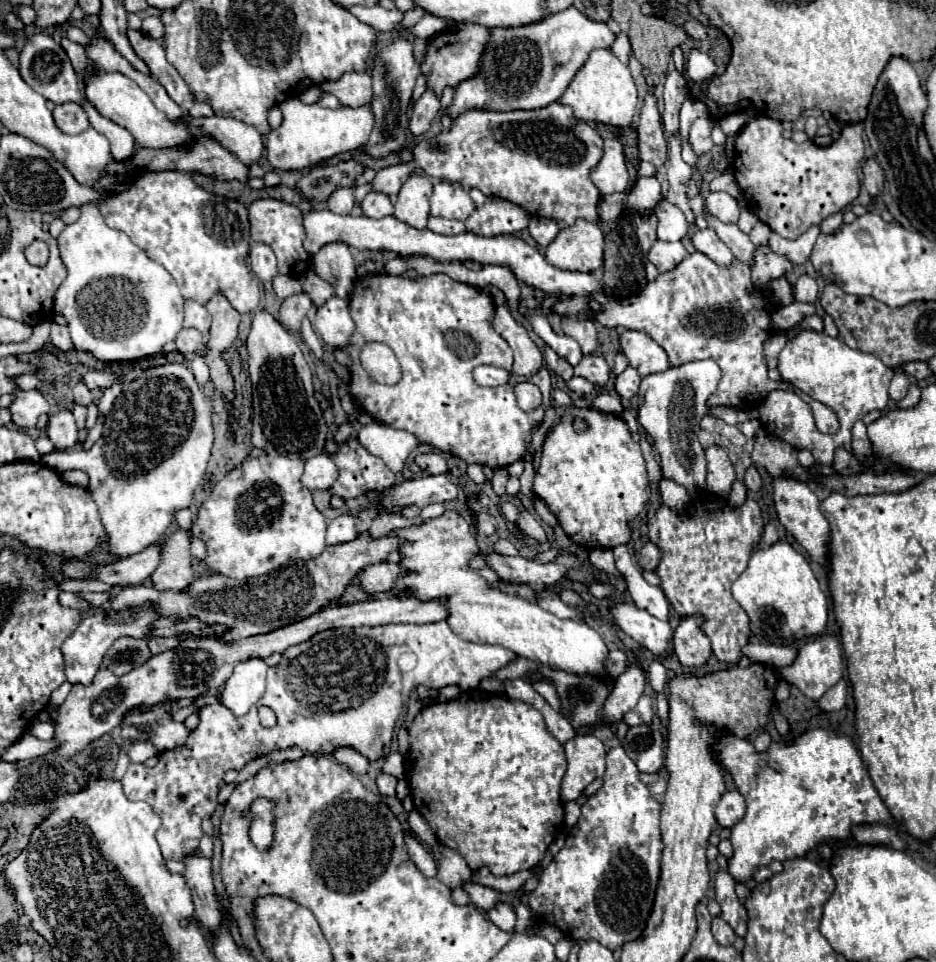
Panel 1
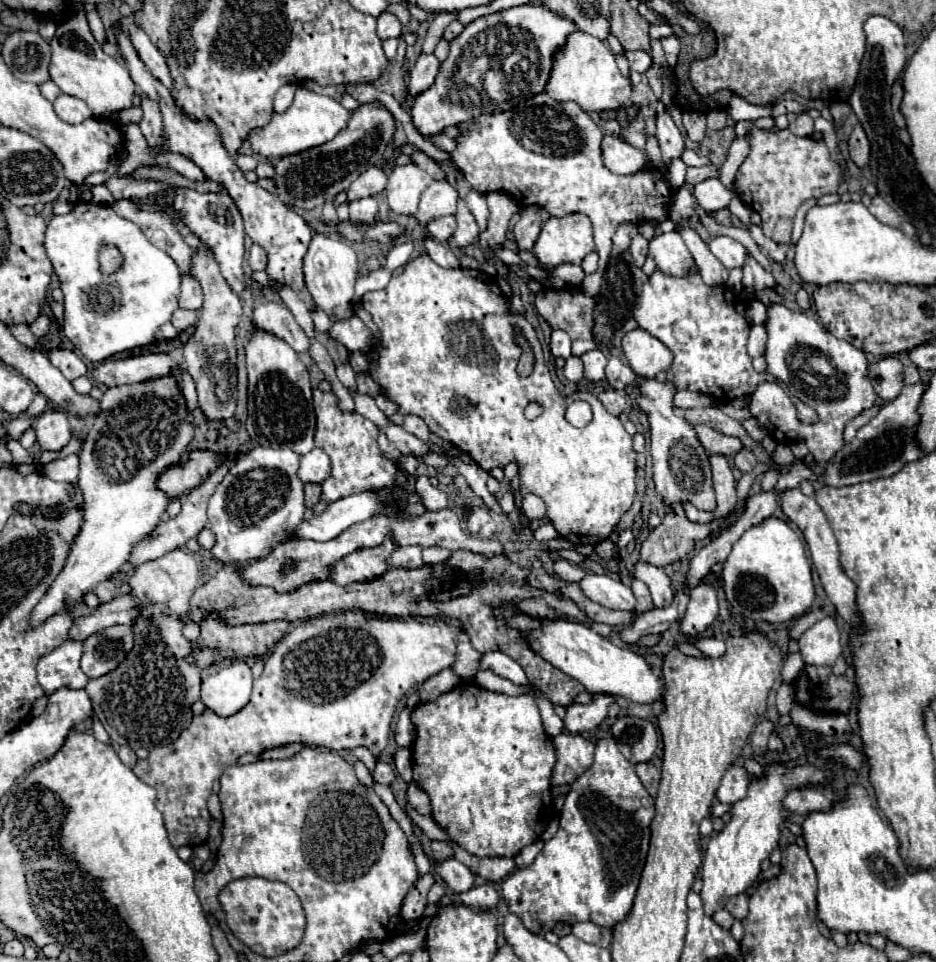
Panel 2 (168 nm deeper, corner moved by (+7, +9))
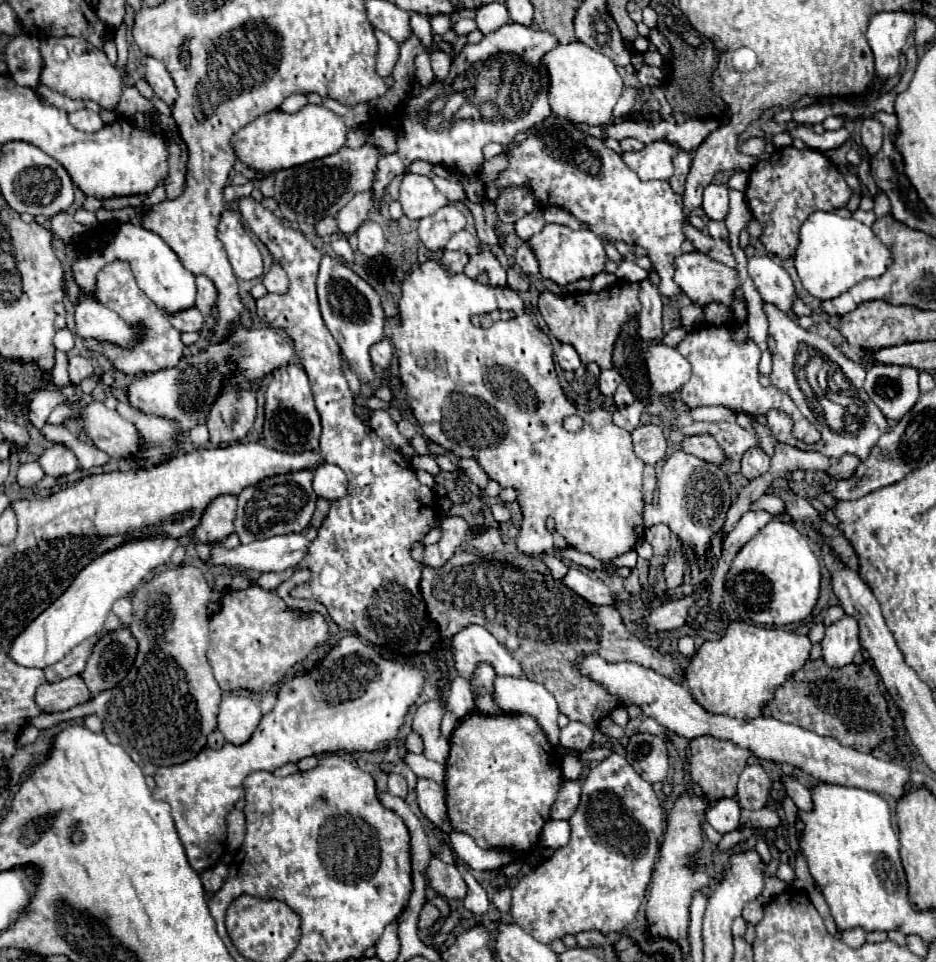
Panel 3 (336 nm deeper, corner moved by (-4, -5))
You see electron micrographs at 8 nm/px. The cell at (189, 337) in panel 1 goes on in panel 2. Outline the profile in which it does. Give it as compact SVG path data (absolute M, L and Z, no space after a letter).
M177 308L177 312L173 312L171 322L173 322L173 326L177 330L185 330L185 328L189 328L189 326L193 326L197 322L197 312L185 310L185 308Z

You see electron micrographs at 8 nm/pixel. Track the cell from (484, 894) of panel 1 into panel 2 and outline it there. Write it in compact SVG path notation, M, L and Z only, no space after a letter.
M447 858L443 862L435 864L435 874L439 874L439 878L453 890L453 892L467 892L473 888L475 876L471 874L471 870L457 862L455 858Z

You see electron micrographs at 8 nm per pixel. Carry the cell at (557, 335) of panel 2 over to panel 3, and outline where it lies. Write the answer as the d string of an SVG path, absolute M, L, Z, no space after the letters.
M562 344L562 348L560 348L556 358L558 358L558 364L562 366L562 370L578 370L580 364L582 364L578 352L570 344Z

